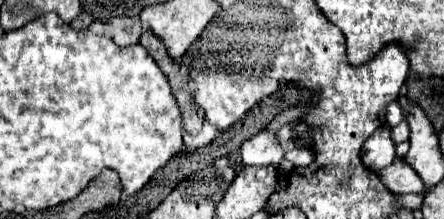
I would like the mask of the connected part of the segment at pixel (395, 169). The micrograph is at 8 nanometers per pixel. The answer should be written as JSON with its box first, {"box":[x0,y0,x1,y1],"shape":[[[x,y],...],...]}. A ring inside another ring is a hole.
{"box":[379,158,425,194],"shape":[[[395,158],[385,170],[379,172],[379,180],[395,194],[421,194],[425,190],[417,172],[401,158]]]}

